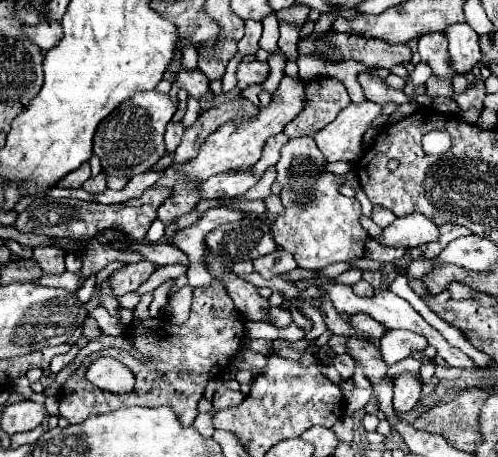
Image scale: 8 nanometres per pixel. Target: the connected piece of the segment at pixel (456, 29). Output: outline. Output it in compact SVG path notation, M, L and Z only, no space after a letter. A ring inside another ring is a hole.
M455 23L445 29L445 37L449 41L451 65L459 75L471 71L481 61L479 51L479 35L471 29L469 23Z

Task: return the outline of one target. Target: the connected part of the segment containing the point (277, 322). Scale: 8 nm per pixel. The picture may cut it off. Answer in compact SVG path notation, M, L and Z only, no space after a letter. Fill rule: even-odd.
M271 307L271 309L267 311L267 315L269 315L269 321L271 321L275 327L279 327L279 329L283 329L283 327L287 327L287 325L293 323L291 311L289 311L289 309L283 309L283 307Z

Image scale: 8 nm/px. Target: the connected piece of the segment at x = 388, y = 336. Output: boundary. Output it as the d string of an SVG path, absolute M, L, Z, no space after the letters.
M389 330L381 337L381 355L392 366L411 355L411 351L423 351L428 346L425 337L409 330Z

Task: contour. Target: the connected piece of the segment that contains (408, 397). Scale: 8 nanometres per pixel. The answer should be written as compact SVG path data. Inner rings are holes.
M403 371L395 377L395 385L393 385L393 409L397 413L405 413L409 409L413 409L419 403L421 397L421 385L415 377L415 373L411 371Z

